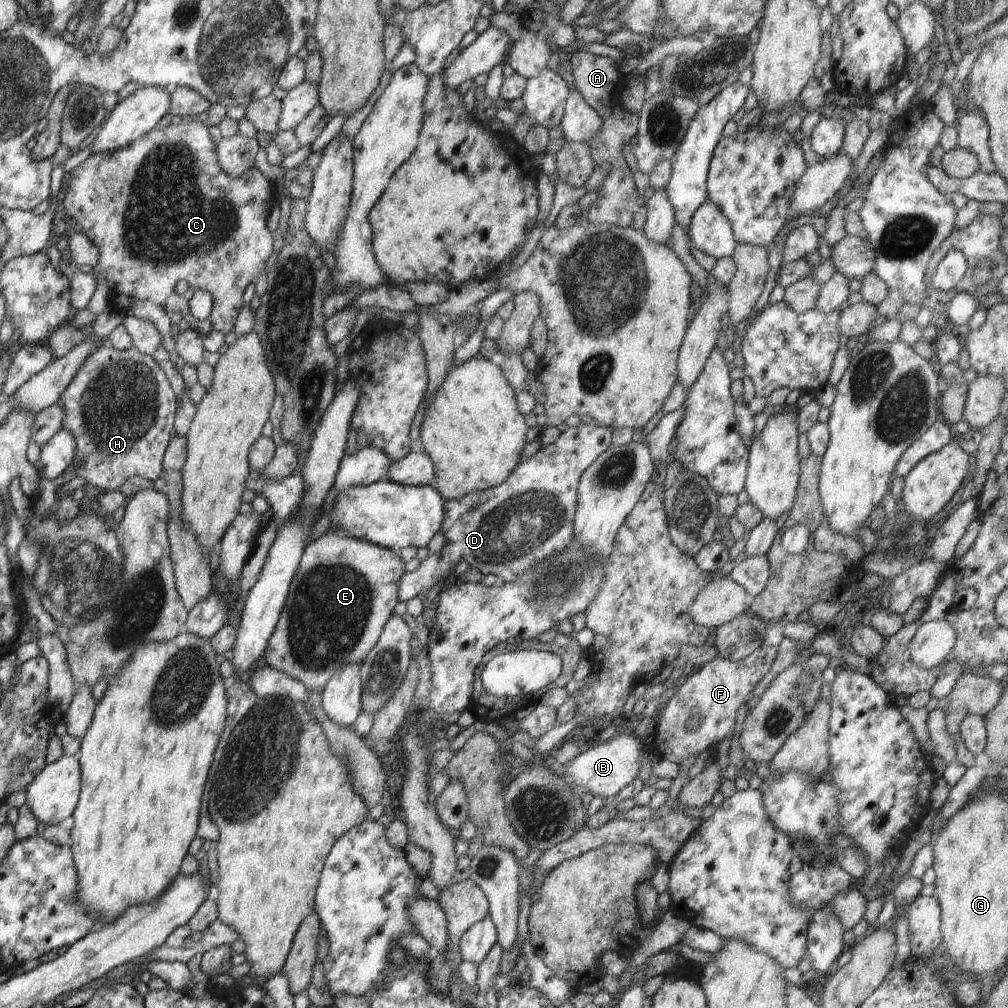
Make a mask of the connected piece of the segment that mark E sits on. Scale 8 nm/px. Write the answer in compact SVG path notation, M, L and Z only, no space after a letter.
M327 532L304 549L292 579L276 628L269 638L261 662L300 681L307 689L320 691L330 677L348 663L360 663L374 648L386 621L399 602L398 587L405 562L389 548Z

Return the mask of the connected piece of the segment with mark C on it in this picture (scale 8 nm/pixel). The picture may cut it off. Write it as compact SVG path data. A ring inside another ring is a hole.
M193 120L191 123L171 124L159 130L153 128L144 136L133 140L124 148L115 150L113 153L92 153L82 164L71 170L68 188L63 200L63 207L67 215L80 223L83 228L82 232L88 236L90 243L98 247L98 264L93 271L102 271L105 274L110 296L120 295L136 298L139 301L152 301L170 314L180 312L182 318L190 325L190 329L200 332L202 336L207 335L210 331L218 331L226 335L233 330L236 317L243 306L242 294L244 294L246 286L250 282L259 282L260 276L264 274L264 263L273 254L272 245L274 244L274 236L266 227L266 222L272 210L272 200L276 197L276 194L272 192L274 188L270 186L270 181L255 166L250 167L239 177L228 176L221 169L221 164L217 159L217 147L208 130L209 127L206 124L197 120ZM182 281L186 281L189 288L186 292L178 294L175 287ZM198 289L208 291L213 300L212 312L203 321L196 320L189 309L190 297Z

